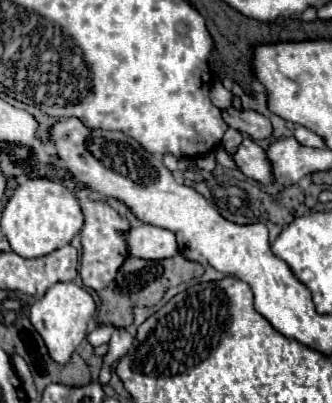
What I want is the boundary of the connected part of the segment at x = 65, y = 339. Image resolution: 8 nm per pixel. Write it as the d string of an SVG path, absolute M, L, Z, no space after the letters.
M56 283L46 291L42 299L38 299L30 307L30 323L42 335L50 357L56 363L68 363L70 355L86 337L88 321L94 313L96 313L96 303L84 287L78 287L76 283Z

